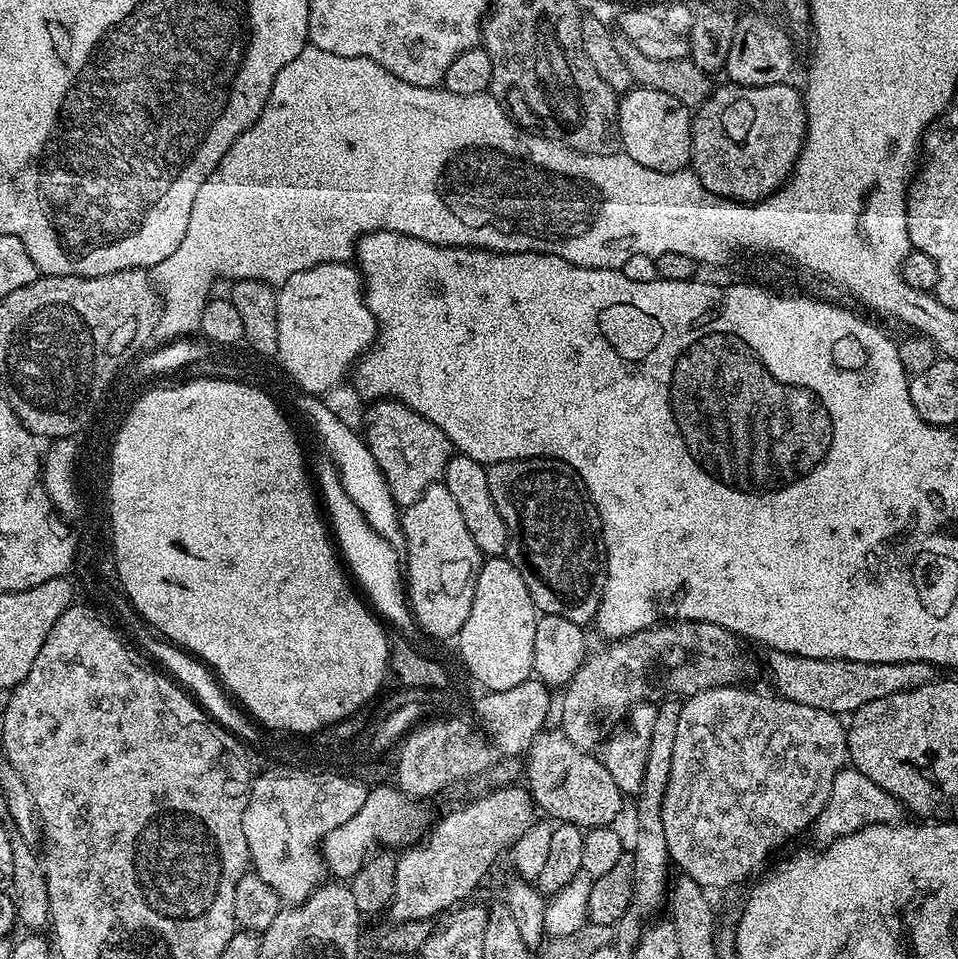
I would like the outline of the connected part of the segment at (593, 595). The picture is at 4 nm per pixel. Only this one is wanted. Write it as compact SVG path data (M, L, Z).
M546 458L507 460L489 464L487 470L490 498L494 498L494 506L498 506L502 522L506 522L507 558L518 574L522 574L522 582L526 582L526 590L530 590L537 613L546 616L558 614L558 618L570 618L570 622L575 624L591 625L606 586L608 552L604 549L600 515L580 475L569 464Z

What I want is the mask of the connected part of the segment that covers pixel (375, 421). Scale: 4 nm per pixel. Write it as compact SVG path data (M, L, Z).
M377 400L367 405L362 437L368 444L374 461L390 486L393 501L401 509L410 507L431 484L443 481L448 459L454 454L452 443L422 414L398 400Z

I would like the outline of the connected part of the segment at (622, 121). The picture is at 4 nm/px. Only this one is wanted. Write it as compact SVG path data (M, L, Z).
M633 86L619 97L616 109L616 127L622 150L638 166L650 166L659 172L677 172L688 168L692 159L692 116L690 110L678 98L662 94L662 90L650 90Z

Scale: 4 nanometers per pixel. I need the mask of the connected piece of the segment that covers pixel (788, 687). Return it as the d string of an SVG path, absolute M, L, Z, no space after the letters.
M774 651L767 655L768 676L777 688L773 689L783 699L837 714L857 712L866 702L874 702L874 698L887 698L890 694L926 686L938 676L937 669L926 662L850 662Z

